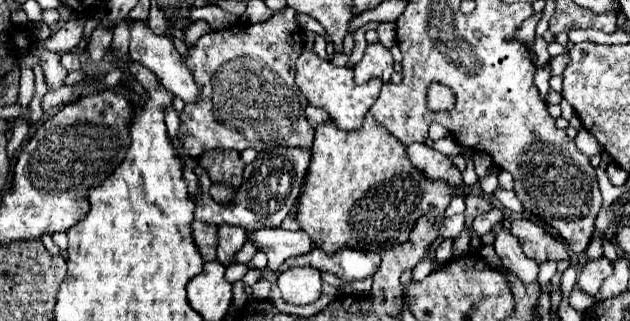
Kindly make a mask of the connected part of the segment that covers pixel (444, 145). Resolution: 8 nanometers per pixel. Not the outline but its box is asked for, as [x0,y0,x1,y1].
[433,136,461,156]

